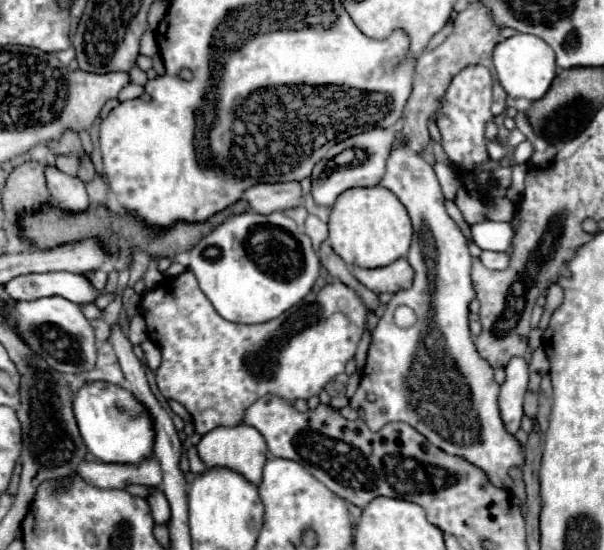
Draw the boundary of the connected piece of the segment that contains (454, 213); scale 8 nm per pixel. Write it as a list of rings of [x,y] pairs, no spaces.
[[[449,201],[449,203],[447,203],[447,209],[449,209],[449,215],[453,217],[453,221],[455,221],[455,223],[457,223],[457,225],[463,229],[463,233],[467,235],[467,239],[469,239],[469,241],[473,241],[473,239],[471,239],[471,227],[469,227],[469,223],[463,219],[461,211],[457,209],[457,205]]]

